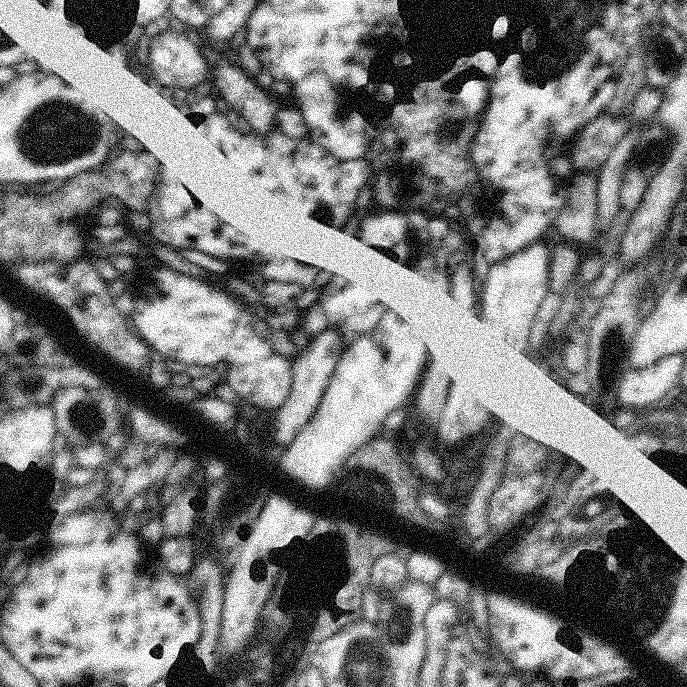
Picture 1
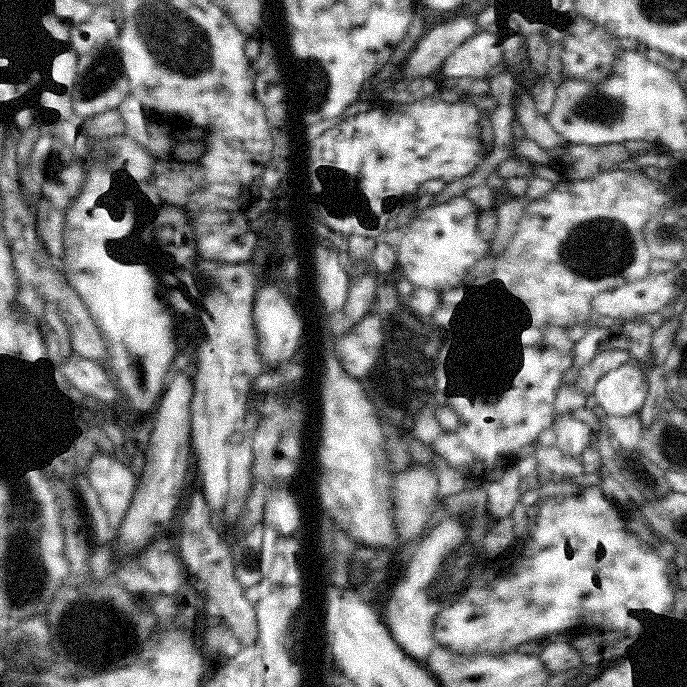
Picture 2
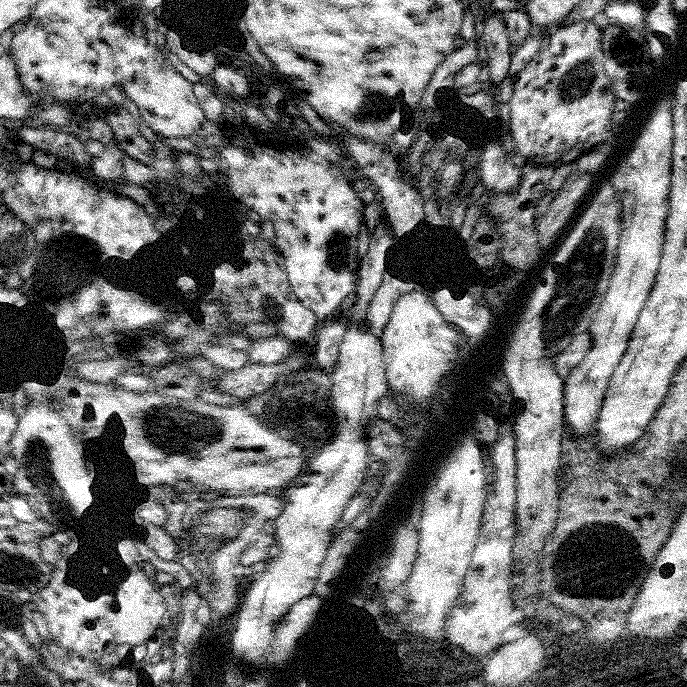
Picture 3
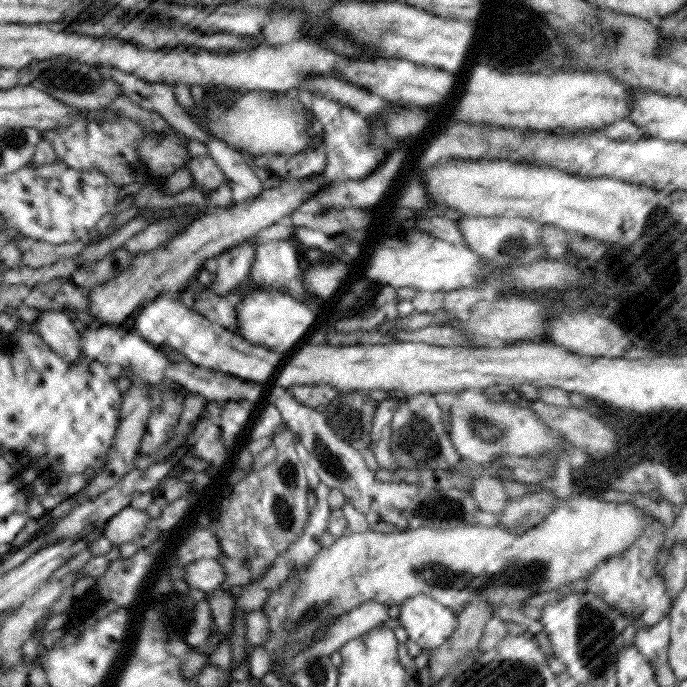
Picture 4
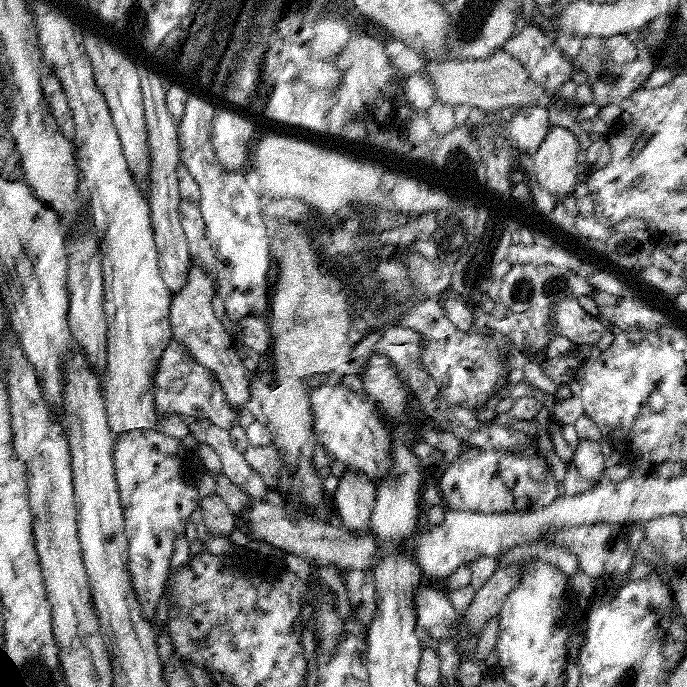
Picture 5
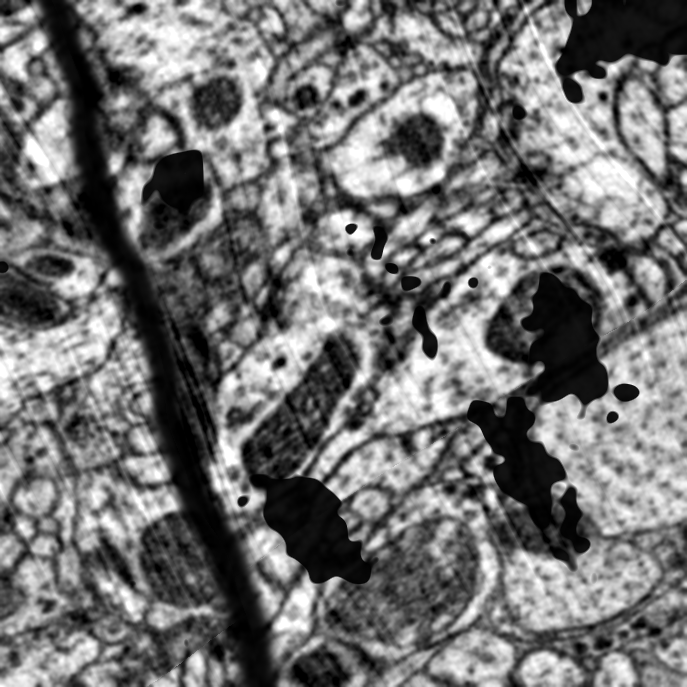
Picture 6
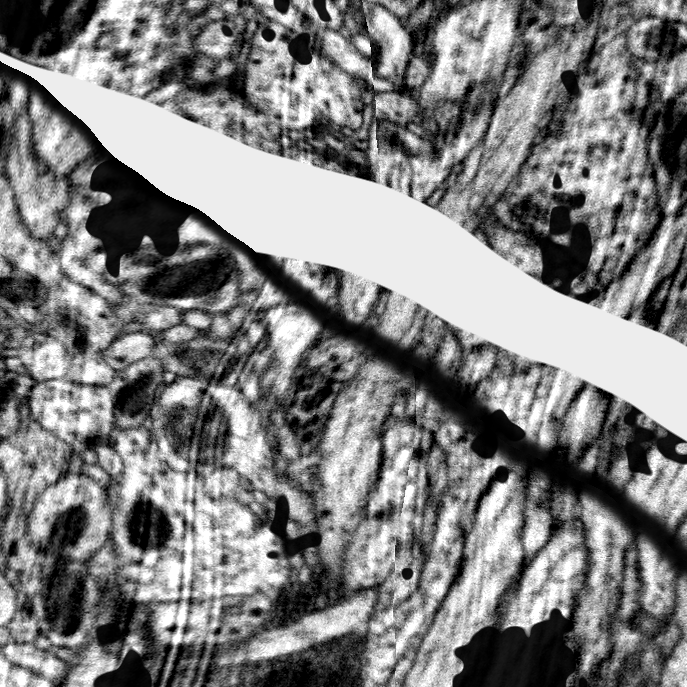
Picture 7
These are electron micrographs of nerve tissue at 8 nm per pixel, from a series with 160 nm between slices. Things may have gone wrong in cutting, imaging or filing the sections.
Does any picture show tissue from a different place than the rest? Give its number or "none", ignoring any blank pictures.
6

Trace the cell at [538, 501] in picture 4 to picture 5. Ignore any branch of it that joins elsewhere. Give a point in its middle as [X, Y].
[502, 79]

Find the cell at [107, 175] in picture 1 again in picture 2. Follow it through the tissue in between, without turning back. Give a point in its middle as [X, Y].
[585, 161]

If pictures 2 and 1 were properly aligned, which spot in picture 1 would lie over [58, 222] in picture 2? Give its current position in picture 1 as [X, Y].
[637, 210]

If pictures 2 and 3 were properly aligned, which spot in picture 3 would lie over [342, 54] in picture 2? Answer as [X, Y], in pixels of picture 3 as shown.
[333, 77]

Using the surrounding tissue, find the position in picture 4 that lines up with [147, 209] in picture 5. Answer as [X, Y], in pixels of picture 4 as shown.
[512, 190]

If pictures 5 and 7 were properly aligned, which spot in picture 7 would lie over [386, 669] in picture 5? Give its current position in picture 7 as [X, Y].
[484, 75]

